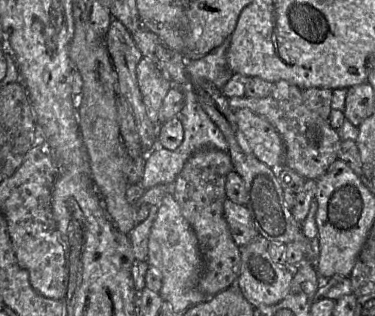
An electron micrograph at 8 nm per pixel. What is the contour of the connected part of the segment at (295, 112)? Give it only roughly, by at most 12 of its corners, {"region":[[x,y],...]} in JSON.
{"region":[[280,80],[265,98],[232,97],[273,125],[284,168],[317,180],[342,140],[306,107],[302,89]]}

